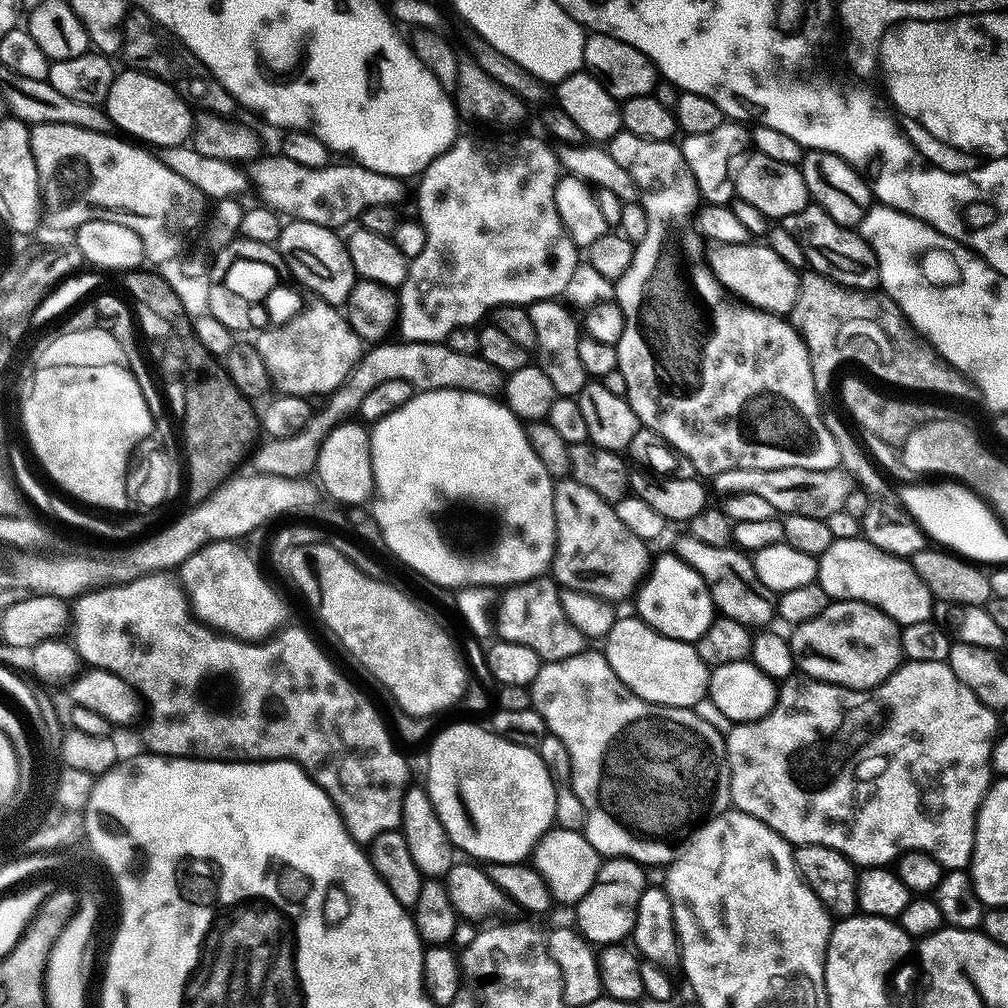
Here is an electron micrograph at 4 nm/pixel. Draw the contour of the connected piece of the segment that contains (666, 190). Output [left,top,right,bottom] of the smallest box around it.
[606,130,841,478]

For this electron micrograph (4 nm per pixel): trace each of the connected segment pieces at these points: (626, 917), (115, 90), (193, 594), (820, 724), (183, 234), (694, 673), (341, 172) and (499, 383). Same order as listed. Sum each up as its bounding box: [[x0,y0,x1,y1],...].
[[574,858,646,946],[106,70,194,149],[178,540,286,642],[724,662,997,870],[30,124,206,266],[602,616,710,709],[246,154,405,230],[250,340,506,480]]

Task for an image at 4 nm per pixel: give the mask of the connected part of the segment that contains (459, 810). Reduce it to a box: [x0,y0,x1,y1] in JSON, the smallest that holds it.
[426,724,556,864]

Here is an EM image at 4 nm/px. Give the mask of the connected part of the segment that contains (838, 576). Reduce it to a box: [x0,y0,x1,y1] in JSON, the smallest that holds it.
[818,539,933,626]

